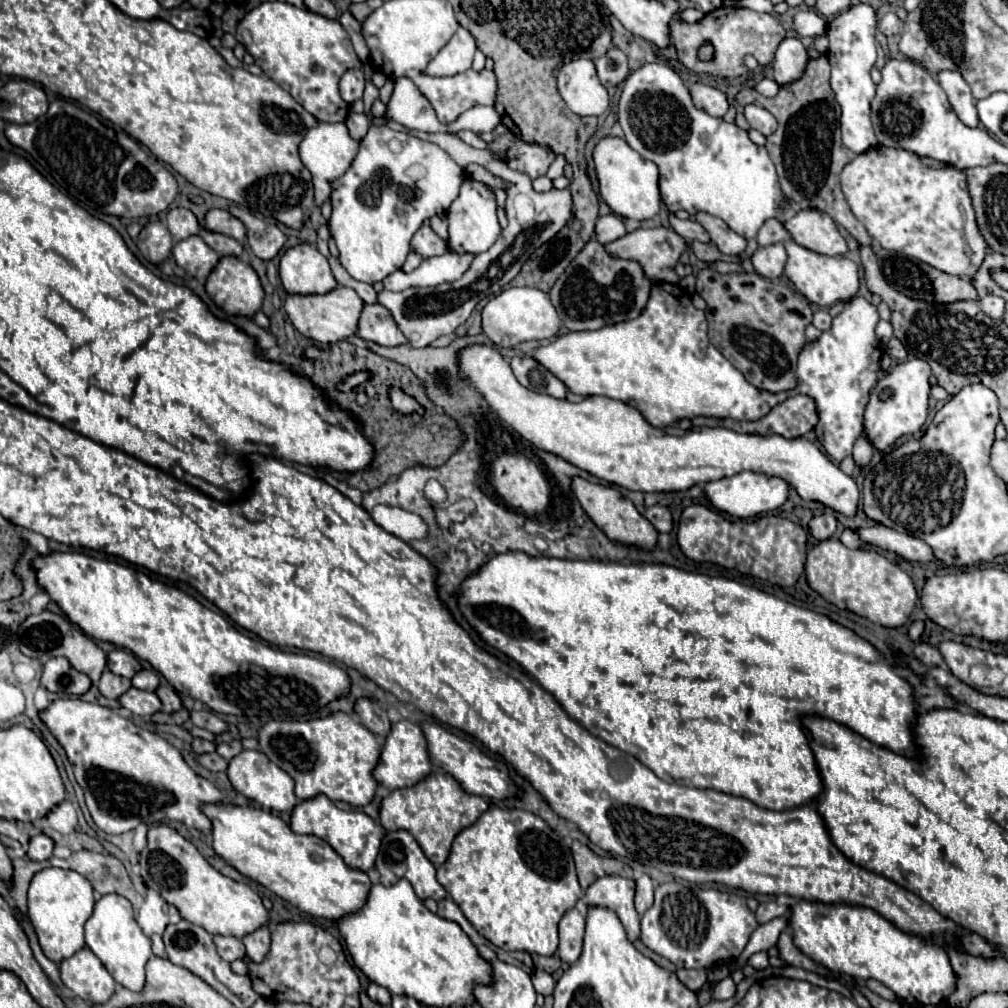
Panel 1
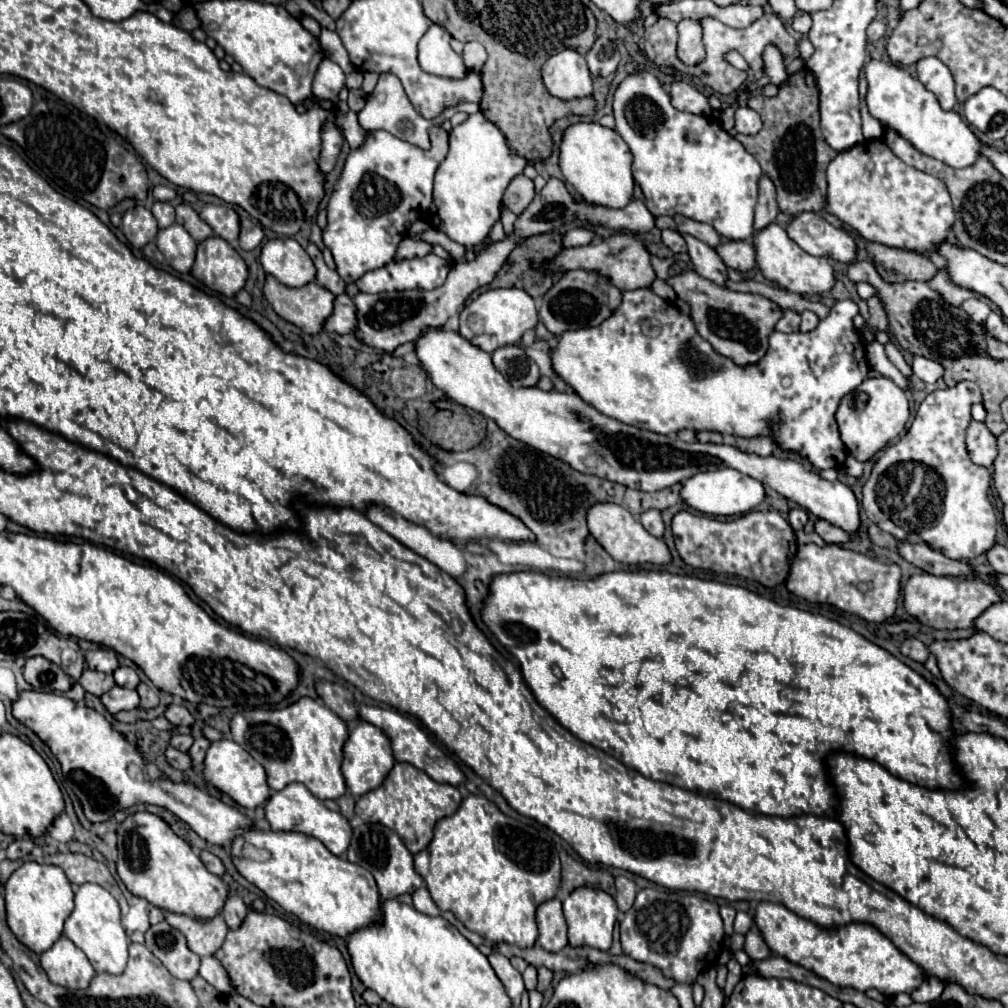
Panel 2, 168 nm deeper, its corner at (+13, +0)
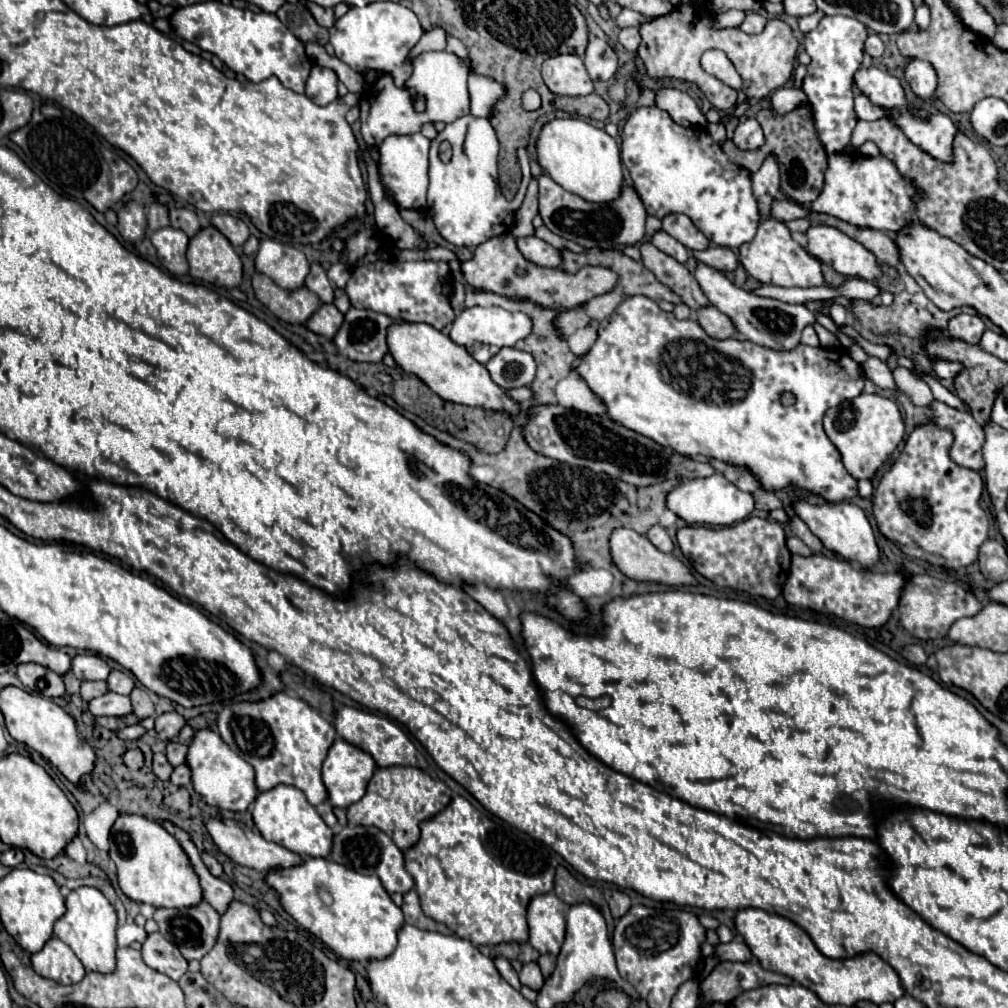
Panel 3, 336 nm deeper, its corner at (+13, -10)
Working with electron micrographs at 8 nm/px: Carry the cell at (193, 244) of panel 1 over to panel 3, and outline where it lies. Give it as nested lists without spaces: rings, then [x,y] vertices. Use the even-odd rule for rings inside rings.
[[[172,226],[160,228],[150,236],[150,240],[158,252],[158,260],[170,274],[182,276],[188,272],[186,250],[190,238],[182,230],[176,230]]]

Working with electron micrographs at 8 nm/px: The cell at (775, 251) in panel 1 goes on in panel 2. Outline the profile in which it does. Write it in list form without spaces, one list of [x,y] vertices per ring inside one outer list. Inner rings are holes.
[[[750,240],[722,242],[714,250],[728,268],[734,268],[734,270],[740,270],[740,272],[748,272],[748,270],[756,268],[756,258],[754,258]]]

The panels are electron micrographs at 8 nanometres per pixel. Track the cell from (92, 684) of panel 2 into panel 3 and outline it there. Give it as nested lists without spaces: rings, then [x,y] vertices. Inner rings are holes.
[[[82,682],[82,698],[86,702],[90,702],[92,698],[98,698],[100,694],[108,692],[108,684],[106,682]]]

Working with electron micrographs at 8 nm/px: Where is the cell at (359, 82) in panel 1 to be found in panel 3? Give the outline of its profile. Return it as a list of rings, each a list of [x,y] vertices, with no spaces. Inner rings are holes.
[[[314,66],[308,82],[306,82],[306,96],[316,102],[318,106],[326,106],[338,98],[338,76],[334,70],[324,66]]]

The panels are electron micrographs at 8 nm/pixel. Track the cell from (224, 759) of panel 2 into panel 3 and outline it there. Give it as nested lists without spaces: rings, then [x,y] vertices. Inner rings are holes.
[[[198,730],[196,732],[196,736],[188,748],[186,764],[192,770],[194,790],[210,806],[226,808],[230,812],[246,812],[258,796],[254,768],[244,758],[240,758],[236,752],[232,752],[228,748],[228,744],[214,730]]]

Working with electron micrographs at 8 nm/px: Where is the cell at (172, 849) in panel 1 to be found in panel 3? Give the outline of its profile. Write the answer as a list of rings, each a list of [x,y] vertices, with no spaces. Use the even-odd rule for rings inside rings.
[[[120,814],[112,826],[110,858],[118,870],[120,890],[134,902],[150,904],[154,908],[188,908],[202,902],[200,878],[192,868],[190,858],[180,842],[164,830],[162,824],[136,814]]]

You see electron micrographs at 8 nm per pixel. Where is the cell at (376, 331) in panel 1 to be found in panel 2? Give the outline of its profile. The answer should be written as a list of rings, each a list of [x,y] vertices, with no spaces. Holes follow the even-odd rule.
[[[340,294],[334,298],[334,310],[326,318],[324,328],[328,332],[338,332],[338,334],[352,334],[356,330],[356,312],[354,304],[346,294]]]

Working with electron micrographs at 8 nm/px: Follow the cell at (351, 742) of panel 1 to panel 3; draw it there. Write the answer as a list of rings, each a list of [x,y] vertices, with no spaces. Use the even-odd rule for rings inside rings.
[[[280,692],[258,704],[232,704],[218,714],[216,724],[222,740],[254,766],[260,792],[272,790],[278,784],[288,784],[302,790],[312,806],[328,800],[328,790],[322,782],[320,770],[332,742],[336,740],[336,728],[302,698]]]

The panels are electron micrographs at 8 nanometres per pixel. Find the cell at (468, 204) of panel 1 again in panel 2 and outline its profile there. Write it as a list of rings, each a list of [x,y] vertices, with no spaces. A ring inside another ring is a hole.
[[[482,112],[470,114],[450,130],[450,152],[436,170],[430,214],[432,226],[462,246],[484,242],[494,222],[500,220],[504,190],[512,178],[522,174],[526,164],[526,158],[510,152],[504,134]]]

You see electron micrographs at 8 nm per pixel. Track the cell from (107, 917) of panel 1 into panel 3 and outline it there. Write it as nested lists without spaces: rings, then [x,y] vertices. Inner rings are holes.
[[[82,886],[72,890],[66,896],[66,914],[54,924],[54,936],[66,942],[74,954],[84,964],[86,972],[102,972],[112,974],[116,970],[116,910],[108,902],[108,898],[90,886]]]

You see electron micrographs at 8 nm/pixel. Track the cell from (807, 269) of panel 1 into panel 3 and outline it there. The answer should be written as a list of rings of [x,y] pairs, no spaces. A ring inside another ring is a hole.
[[[774,218],[762,220],[754,240],[740,246],[740,264],[760,284],[774,284],[782,288],[792,288],[792,286],[810,288],[824,284],[822,264],[816,258],[812,258],[798,242],[792,240],[790,230],[786,228],[784,222],[778,222]]]

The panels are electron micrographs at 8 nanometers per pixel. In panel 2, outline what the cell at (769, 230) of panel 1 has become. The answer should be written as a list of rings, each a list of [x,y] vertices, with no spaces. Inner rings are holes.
[[[762,174],[758,182],[758,202],[756,202],[756,218],[754,218],[754,228],[766,228],[768,224],[776,222],[778,214],[778,204],[776,204],[776,188],[770,176]]]

